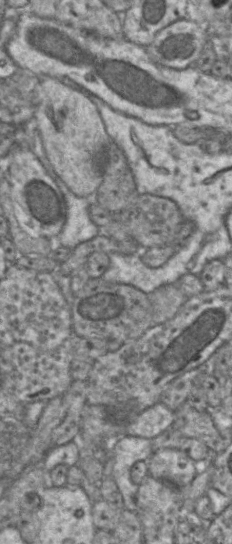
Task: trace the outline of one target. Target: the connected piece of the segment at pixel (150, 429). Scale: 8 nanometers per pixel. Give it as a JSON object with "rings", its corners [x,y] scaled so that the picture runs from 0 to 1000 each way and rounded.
{"rings":[[[694,739],[629,752],[569,776],[534,783],[539,798],[664,807],[733,787],[754,772],[754,757]]]}

